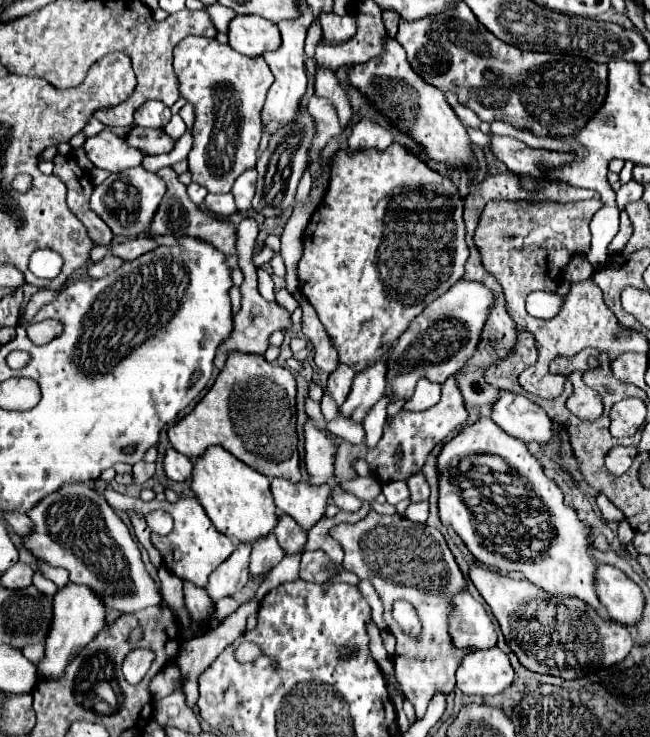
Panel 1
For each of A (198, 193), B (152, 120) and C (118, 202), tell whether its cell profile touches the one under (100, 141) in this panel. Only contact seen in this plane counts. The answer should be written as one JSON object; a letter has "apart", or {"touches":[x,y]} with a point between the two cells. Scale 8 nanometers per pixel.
{"A":"apart","B":"apart","C":{"touches":[125,168]}}

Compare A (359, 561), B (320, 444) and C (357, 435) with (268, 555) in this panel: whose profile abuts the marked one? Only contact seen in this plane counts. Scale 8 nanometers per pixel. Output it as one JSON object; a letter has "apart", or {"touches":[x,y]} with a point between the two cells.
{"A":"apart","B":"apart","C":"apart"}

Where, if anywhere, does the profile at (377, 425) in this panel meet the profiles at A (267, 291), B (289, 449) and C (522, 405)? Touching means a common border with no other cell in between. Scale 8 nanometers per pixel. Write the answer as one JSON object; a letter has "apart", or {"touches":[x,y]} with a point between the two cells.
{"A":"apart","B":"apart","C":"apart"}

